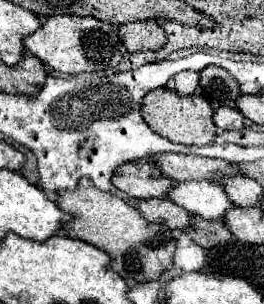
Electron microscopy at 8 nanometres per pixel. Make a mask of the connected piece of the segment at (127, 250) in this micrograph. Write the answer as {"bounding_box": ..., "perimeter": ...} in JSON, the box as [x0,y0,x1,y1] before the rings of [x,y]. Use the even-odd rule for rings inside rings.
{"bounding_box":[56,179,176,285],"perimeter":[[[82,179],[76,191],[60,191],[56,205],[64,213],[72,215],[72,219],[62,227],[62,233],[106,251],[112,257],[112,269],[124,279],[132,279],[132,285],[156,281],[172,267],[172,255],[176,249],[172,231],[158,223],[148,223],[136,207],[120,197],[96,189],[88,179]]]}

